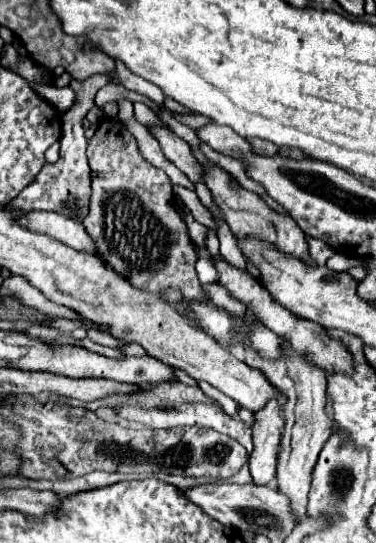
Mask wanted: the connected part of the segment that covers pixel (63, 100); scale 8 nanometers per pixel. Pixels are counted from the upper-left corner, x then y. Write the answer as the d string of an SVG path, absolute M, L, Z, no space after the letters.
M31 83L31 87L39 97L43 97L51 105L55 105L59 113L65 113L73 105L75 95L73 95L71 87L55 87L55 85L41 85L41 83Z

